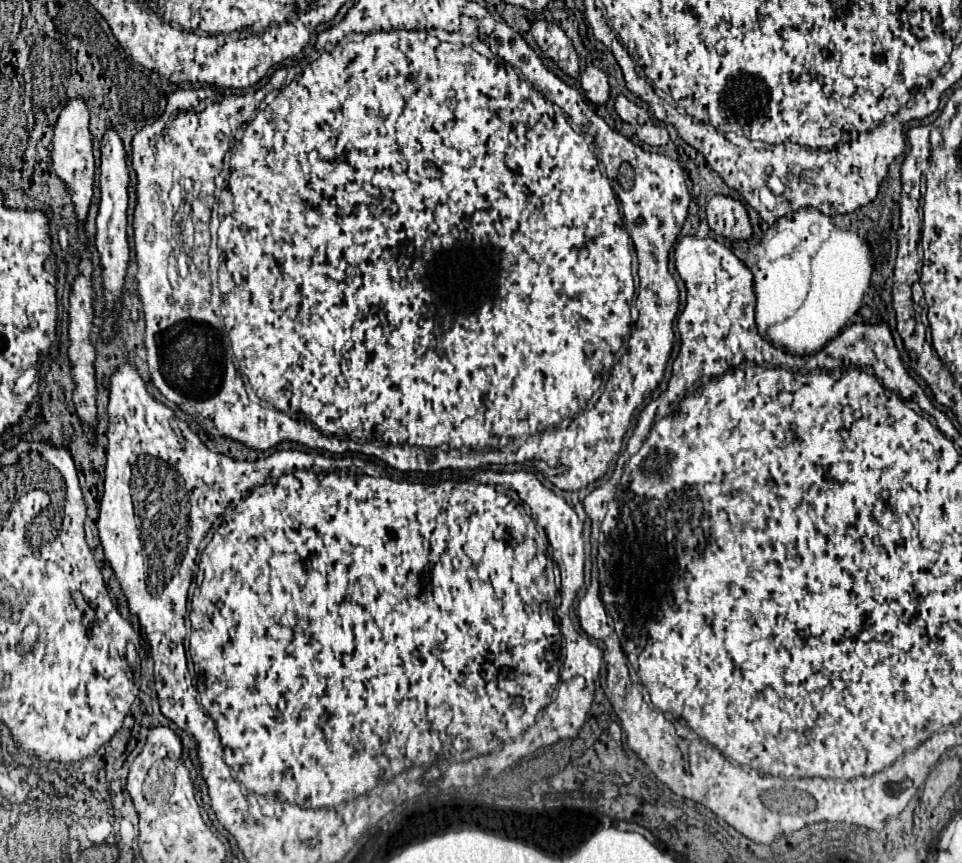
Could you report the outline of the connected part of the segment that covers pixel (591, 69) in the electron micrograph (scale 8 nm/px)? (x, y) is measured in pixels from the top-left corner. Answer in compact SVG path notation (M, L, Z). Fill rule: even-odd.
M592 64L584 66L580 72L580 84L582 84L586 98L592 104L606 104L606 100L610 96L610 88L608 88L608 78L602 70L598 70Z

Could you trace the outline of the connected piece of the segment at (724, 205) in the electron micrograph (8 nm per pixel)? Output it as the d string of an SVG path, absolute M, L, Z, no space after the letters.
M714 196L708 202L708 224L710 228L728 240L748 240L752 226L742 202L728 196Z

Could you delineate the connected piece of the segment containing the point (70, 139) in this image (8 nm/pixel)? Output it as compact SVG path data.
M68 100L64 110L58 116L56 130L54 130L54 172L62 178L72 194L72 202L76 208L78 218L82 220L88 212L90 198L92 198L92 184L94 184L94 156L92 156L92 134L90 134L90 116L86 108L86 100Z

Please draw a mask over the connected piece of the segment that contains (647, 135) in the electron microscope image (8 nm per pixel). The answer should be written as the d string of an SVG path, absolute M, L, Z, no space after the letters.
M646 122L638 128L636 136L646 144L646 146L652 146L652 148L658 148L658 146L664 146L670 136L668 136L668 130L664 124L658 124L658 122Z

